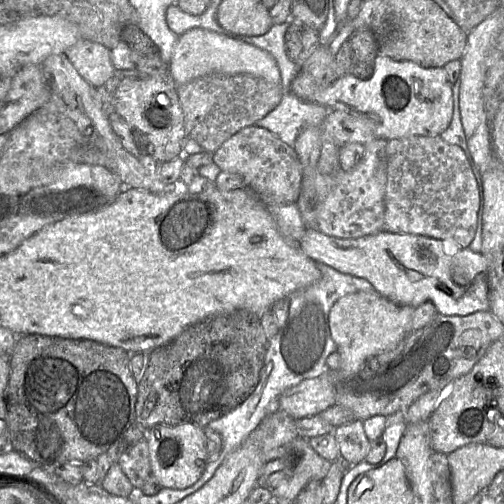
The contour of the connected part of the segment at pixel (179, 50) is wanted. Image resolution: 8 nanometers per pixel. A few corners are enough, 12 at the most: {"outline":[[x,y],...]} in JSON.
{"outline":[[203,28],[178,36],[176,86],[210,74],[281,84],[274,57]]}

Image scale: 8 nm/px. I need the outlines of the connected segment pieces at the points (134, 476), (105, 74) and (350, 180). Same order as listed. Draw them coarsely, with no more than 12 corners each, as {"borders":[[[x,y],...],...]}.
{"borders":[[[146,440],[127,448],[118,460],[135,490],[151,476]],[[80,40],[64,54],[94,88],[117,73],[110,50]],[[386,145],[334,176],[316,167],[316,231],[384,231]]]}

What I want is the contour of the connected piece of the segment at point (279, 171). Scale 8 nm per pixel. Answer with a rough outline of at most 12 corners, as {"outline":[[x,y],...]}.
{"outline":[[247,126],[214,153],[264,204],[296,203],[293,147]]}

